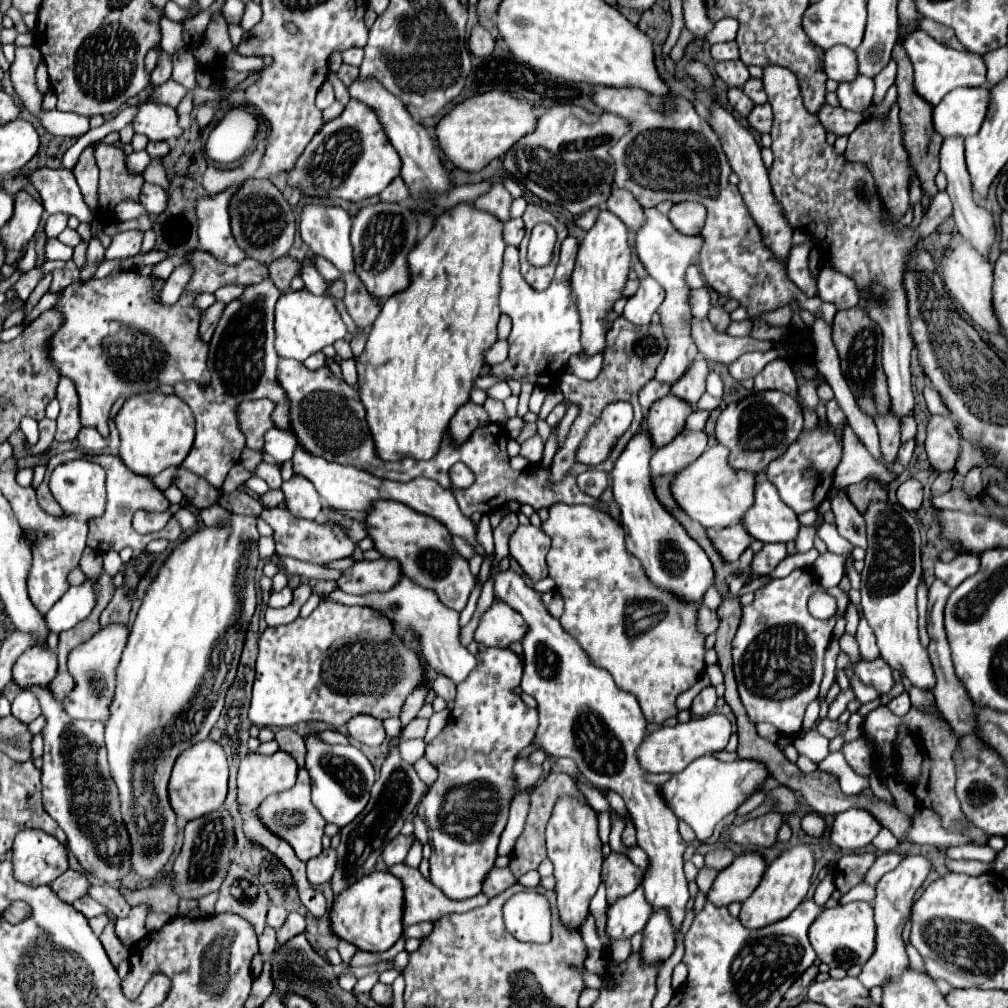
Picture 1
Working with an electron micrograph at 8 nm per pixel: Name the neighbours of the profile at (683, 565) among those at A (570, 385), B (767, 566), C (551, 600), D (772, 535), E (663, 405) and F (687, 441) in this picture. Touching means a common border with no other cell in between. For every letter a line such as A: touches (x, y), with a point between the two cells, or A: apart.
A: touches (622, 450)
B: apart
C: apart
D: apart
E: touches (650, 436)
F: touches (649, 463)

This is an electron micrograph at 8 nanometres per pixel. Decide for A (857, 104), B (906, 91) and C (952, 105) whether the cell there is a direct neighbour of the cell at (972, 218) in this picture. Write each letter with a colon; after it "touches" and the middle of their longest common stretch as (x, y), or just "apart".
A: apart
B: touches (939, 153)
C: touches (955, 135)

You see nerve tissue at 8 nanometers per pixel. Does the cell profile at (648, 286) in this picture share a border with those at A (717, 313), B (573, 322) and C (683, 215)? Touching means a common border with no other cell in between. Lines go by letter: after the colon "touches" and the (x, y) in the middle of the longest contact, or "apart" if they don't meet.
A: apart
B: apart
C: apart

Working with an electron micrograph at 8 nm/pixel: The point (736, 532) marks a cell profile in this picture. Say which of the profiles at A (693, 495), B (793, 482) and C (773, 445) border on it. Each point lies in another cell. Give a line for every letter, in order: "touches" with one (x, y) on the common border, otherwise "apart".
A: touches (724, 526)
B: apart
C: apart

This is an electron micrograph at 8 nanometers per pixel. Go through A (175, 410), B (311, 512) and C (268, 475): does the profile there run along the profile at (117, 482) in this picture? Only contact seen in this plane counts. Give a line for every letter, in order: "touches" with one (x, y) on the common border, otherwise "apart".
A: touches (132, 470)
B: apart
C: apart

